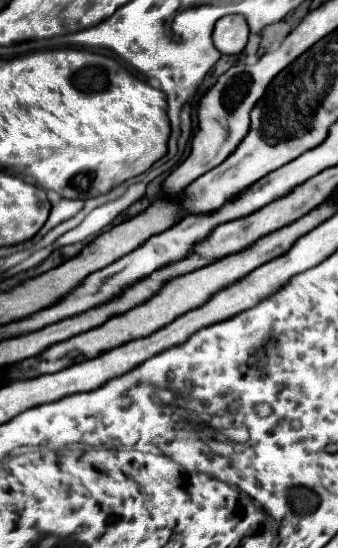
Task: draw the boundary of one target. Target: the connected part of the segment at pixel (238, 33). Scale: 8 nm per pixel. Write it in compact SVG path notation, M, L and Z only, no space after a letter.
M223 16L213 30L213 44L221 54L243 52L249 38L249 26L243 16Z

